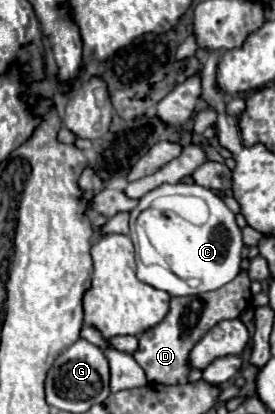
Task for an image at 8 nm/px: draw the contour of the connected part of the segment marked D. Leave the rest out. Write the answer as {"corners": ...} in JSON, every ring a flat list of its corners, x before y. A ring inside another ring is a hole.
{"corners":[[242,270,230,284,220,290,206,292,202,296,186,296,186,298,172,298,170,312,162,324,146,330,138,336,138,350,132,354,134,360,144,370,148,382,154,384,186,384,190,366,190,350,196,342,218,322,232,320,242,314,250,306,250,276],[248,296,248,298,246,298]]}

